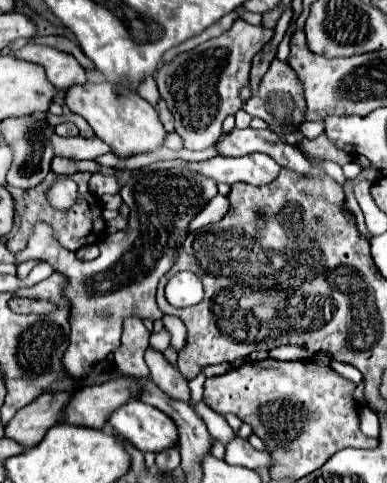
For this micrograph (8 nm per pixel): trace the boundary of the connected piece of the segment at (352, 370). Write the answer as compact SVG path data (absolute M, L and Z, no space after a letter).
M330 361L330 367L334 369L334 371L338 371L338 373L342 373L342 377L346 377L346 379L350 379L350 381L354 381L356 385L362 381L362 373L356 369L356 367L352 367L350 363L340 363L340 361Z

